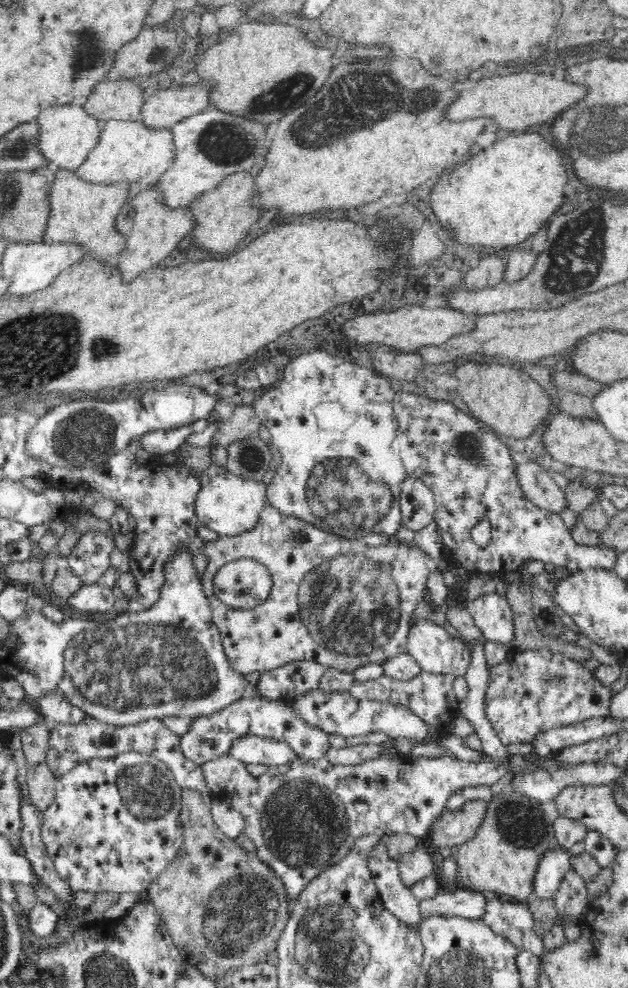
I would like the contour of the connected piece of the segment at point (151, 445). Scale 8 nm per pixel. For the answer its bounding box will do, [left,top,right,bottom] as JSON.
[142,423,194,455]

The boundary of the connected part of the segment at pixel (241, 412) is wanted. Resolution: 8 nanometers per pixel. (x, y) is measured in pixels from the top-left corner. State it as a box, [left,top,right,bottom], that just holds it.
[213,402,261,446]

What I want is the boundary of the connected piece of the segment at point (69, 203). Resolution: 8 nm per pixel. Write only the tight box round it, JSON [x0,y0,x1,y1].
[44,167,130,259]

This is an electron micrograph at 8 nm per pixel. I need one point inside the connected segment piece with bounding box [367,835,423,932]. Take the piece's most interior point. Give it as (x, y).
(396, 898)

